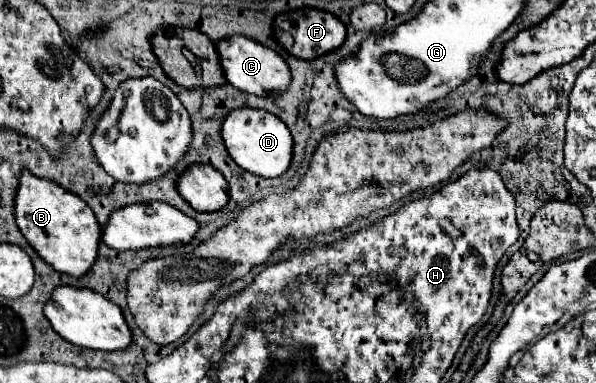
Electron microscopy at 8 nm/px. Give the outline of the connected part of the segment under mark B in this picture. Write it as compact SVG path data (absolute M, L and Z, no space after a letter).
M24 170L16 192L16 224L30 246L56 270L82 278L98 258L102 228L92 208L76 194L56 186L50 180L36 178Z

